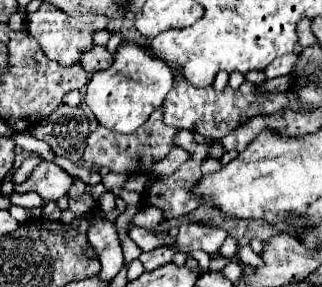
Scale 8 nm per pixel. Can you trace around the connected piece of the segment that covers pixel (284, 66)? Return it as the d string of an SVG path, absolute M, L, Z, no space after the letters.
M291 53L291 55L283 55L283 57L275 59L275 61L271 61L271 65L267 65L267 69L265 69L267 79L281 77L281 75L289 75L289 73L291 73L291 69L293 69L295 59L297 59L297 55L295 55L295 53Z

